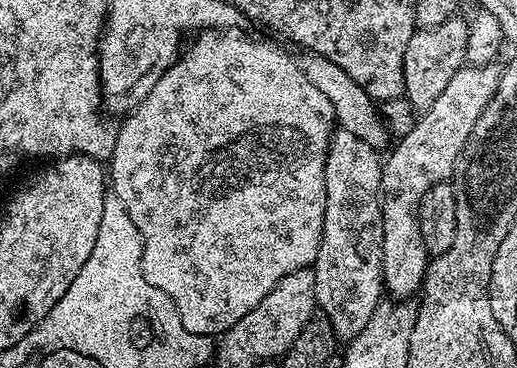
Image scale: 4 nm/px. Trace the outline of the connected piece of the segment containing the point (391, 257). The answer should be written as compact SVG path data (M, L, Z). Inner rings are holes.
M469 64L463 65L462 69L456 72L456 76L452 76L452 80L448 80L448 88L444 88L444 92L440 92L440 96L436 96L433 104L427 108L426 111L415 121L414 125L410 127L407 134L399 137L396 144L398 147L391 152L390 155L385 155L384 161L381 163L382 167L382 284L385 293L394 300L406 300L411 296L409 294L417 295L422 289L422 281L426 279L426 268L428 265L428 255L424 248L424 240L420 236L420 224L418 223L418 209L422 203L422 198L428 192L428 188L432 188L437 182L447 181L453 175L455 166L458 165L458 158L462 154L463 148L468 144L468 140L472 136L472 128L476 124L476 120L480 120L480 112L484 112L484 108L488 108L488 100L492 100L492 96L498 87L498 76L500 73L499 67L491 64L489 66L471 66Z

